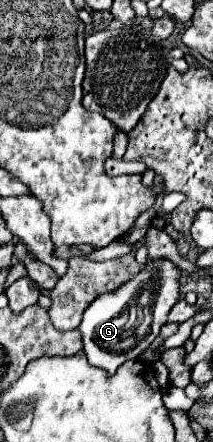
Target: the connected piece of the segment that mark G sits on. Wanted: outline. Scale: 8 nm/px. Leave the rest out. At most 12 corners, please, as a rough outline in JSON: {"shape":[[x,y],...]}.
{"shape":[[172,261],[100,295],[78,327],[94,367],[146,351],[180,297]]}

